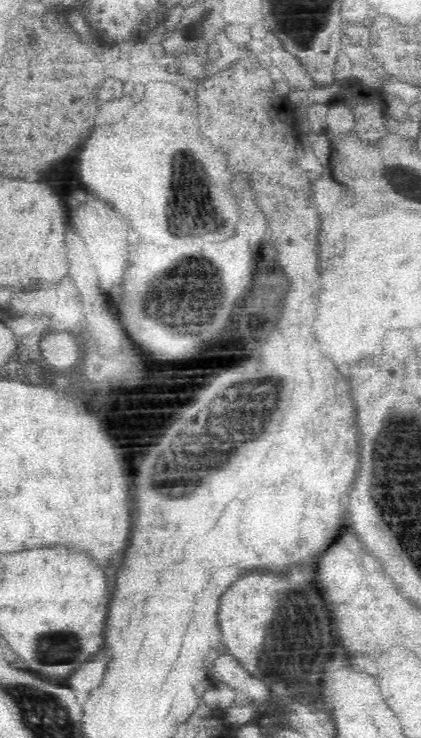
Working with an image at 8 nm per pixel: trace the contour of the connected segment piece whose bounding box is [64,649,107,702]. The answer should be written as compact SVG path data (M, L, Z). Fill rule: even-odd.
M101 649L91 657L91 661L78 666L74 672L64 679L67 688L74 692L75 698L82 702L90 690L94 690L102 680L102 674L106 670L107 654Z

